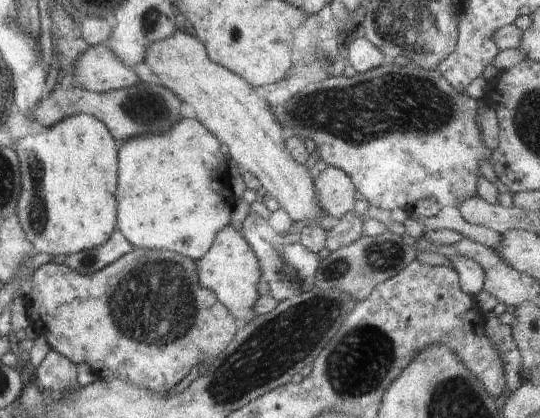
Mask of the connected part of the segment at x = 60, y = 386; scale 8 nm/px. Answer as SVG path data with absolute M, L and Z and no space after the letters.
M50 349L36 368L35 381L47 395L58 399L64 390L80 386L76 376L76 365L57 350Z

